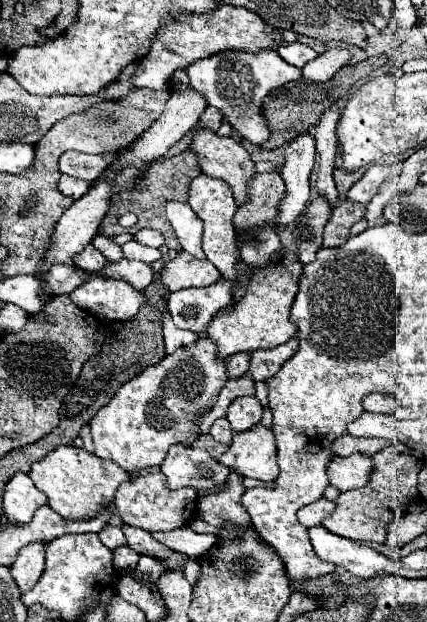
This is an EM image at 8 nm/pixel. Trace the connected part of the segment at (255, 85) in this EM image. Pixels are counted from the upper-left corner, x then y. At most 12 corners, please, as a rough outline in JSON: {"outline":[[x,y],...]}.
{"outline":[[273,48],[225,50],[189,66],[189,86],[263,144],[263,98],[299,78]]}

